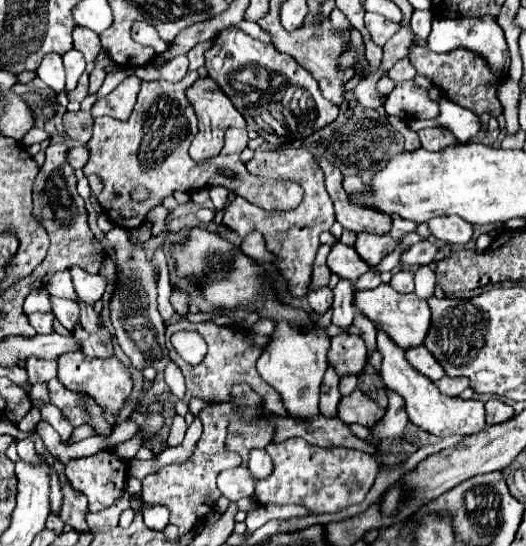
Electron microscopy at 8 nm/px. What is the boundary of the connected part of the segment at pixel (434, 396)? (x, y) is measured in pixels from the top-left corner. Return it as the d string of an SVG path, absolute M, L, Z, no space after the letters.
M377 331L377 349L383 355L383 365L381 365L381 377L383 383L401 393L401 397L405 399L405 409L409 415L409 421L415 423L417 427L421 427L423 431L437 435L437 437L447 437L447 435L475 435L481 433L487 423L485 423L485 409L483 409L483 401L477 399L461 399L461 397L445 397L433 383L427 381L427 377L421 377L407 361L405 361L405 351L397 345L393 345L393 341L389 341L389 337L385 337L385 333Z

